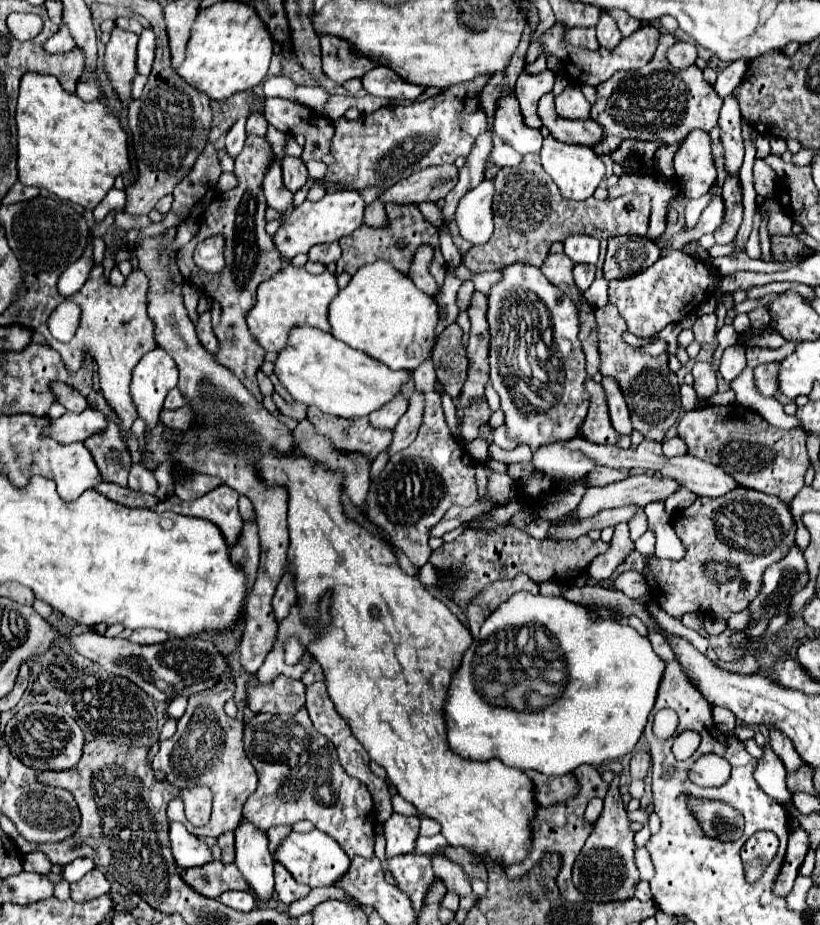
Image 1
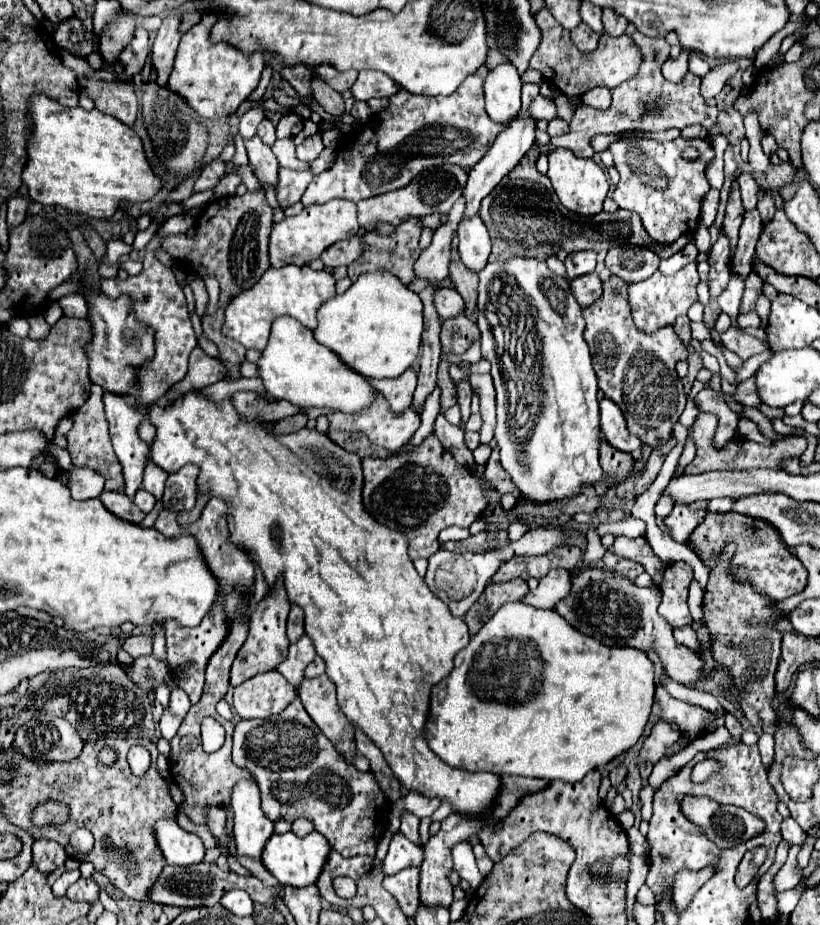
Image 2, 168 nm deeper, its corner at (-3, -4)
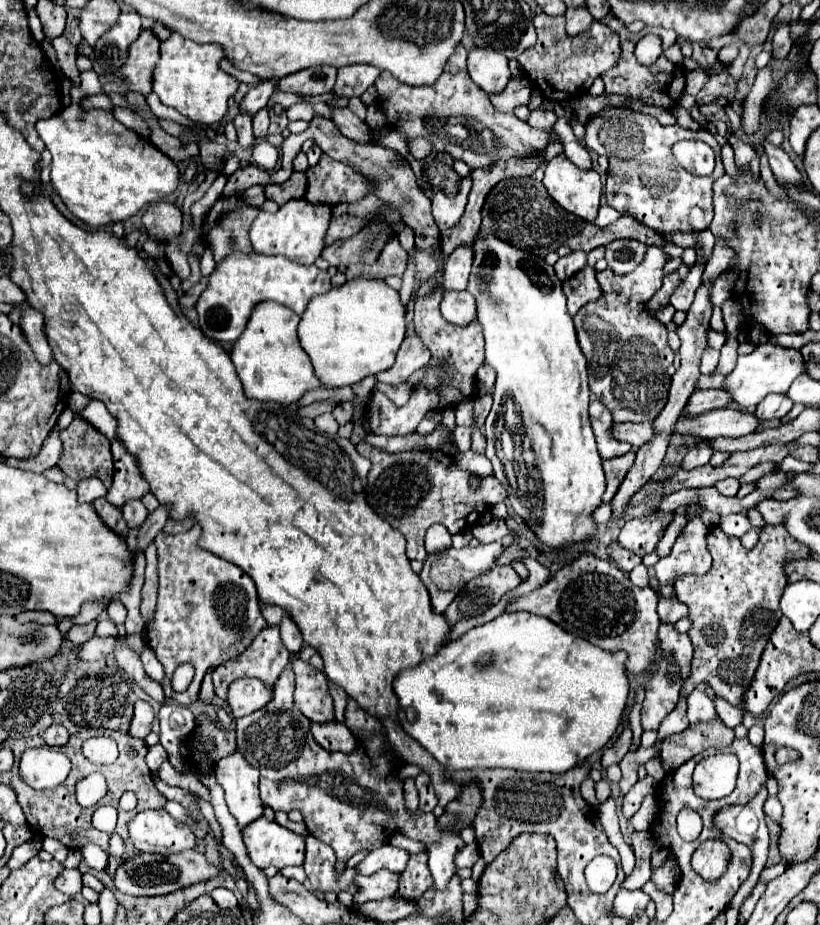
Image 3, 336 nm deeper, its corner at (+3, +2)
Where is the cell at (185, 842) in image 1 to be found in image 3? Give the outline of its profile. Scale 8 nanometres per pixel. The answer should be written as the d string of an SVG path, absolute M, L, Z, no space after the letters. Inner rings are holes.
M164 808L138 812L128 824L130 838L140 852L152 854L176 854L192 850L196 846L194 832L174 820Z

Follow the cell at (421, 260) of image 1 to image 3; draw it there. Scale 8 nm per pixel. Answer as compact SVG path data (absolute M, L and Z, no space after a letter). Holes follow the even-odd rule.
M444 292L440 302L440 312L448 322L466 326L476 318L476 302L470 292Z

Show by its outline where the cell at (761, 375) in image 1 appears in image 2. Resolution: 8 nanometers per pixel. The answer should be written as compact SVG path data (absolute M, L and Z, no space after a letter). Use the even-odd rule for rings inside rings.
M748 378L742 384L738 384L736 392L732 394L732 400L742 406L754 406L754 408L760 406L758 404L758 390L754 388L754 378Z

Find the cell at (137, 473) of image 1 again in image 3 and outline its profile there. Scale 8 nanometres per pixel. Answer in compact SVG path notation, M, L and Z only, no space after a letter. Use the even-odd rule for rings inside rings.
M142 500L126 502L126 506L122 508L122 512L124 512L124 518L126 518L128 526L140 526L146 520L146 516L148 516L148 510L142 504Z

